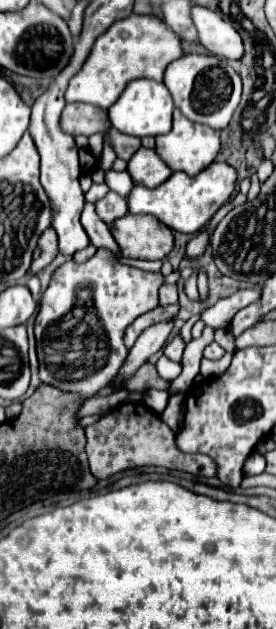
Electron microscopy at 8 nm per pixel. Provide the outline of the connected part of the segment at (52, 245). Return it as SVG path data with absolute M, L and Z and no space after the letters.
M46 229L42 233L42 237L39 237L38 247L40 248L40 257L32 261L32 271L38 273L40 269L44 269L56 255L58 255L58 237L56 237L56 231L54 229Z

